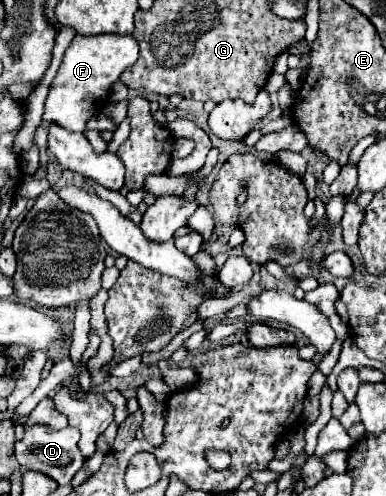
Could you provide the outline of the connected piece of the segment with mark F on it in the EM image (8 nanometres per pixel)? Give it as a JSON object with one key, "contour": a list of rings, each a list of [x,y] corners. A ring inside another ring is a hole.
{"contour":[[[76,35],[68,45],[58,75],[50,85],[50,93],[46,99],[46,111],[42,115],[42,123],[36,129],[34,143],[38,141],[40,149],[40,167],[48,165],[47,135],[50,125],[60,125],[66,131],[82,133],[90,117],[94,117],[100,107],[108,101],[110,85],[120,77],[120,73],[132,67],[138,59],[138,43],[132,35]]]}

